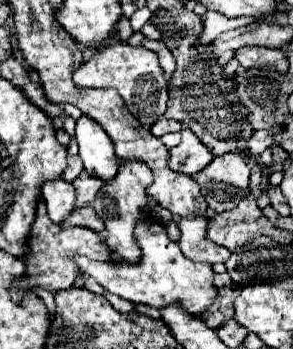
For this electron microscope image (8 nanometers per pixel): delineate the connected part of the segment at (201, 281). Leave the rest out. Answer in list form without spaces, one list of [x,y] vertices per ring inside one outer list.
[[[147,219],[139,221],[135,229],[137,243],[143,249],[143,259],[137,265],[129,265],[127,261],[117,261],[117,263],[101,263],[101,261],[91,261],[87,257],[75,257],[77,265],[81,267],[83,273],[91,275],[105,291],[111,291],[113,295],[127,299],[131,303],[143,303],[155,309],[167,307],[167,305],[181,305],[189,315],[199,317],[201,313],[207,311],[207,307],[215,301],[217,289],[213,285],[215,273],[209,263],[195,263],[187,259],[179,245],[173,243],[167,237],[167,231],[161,223]]]

